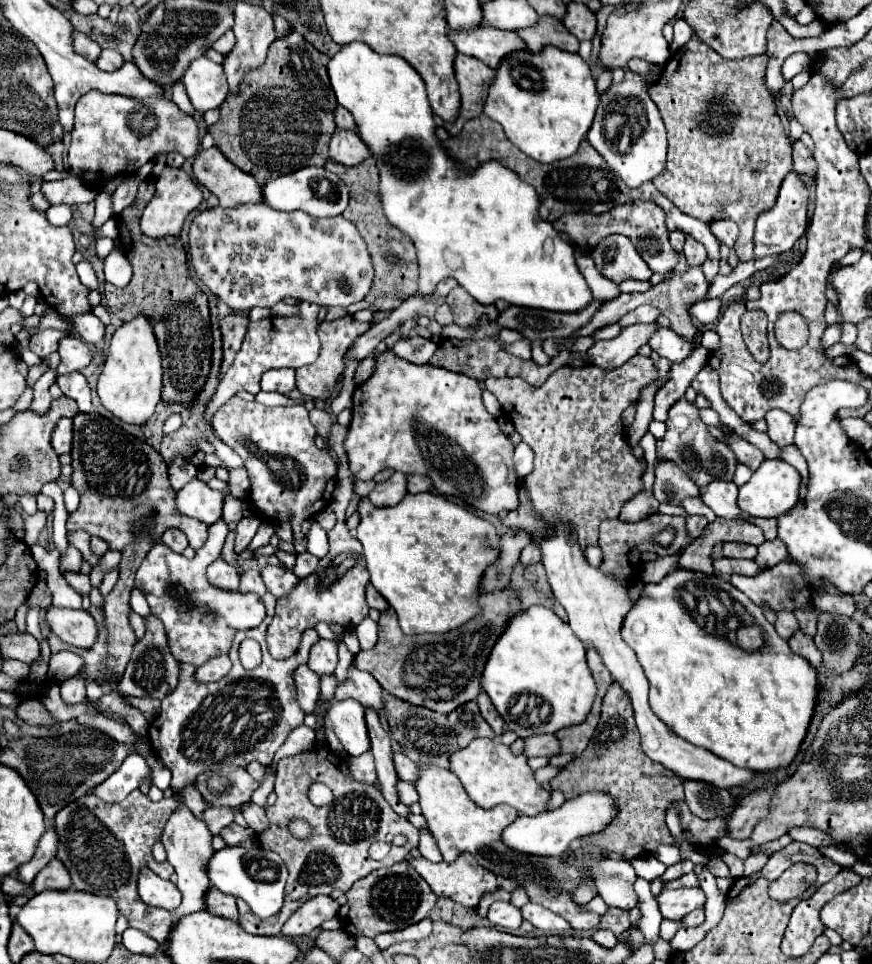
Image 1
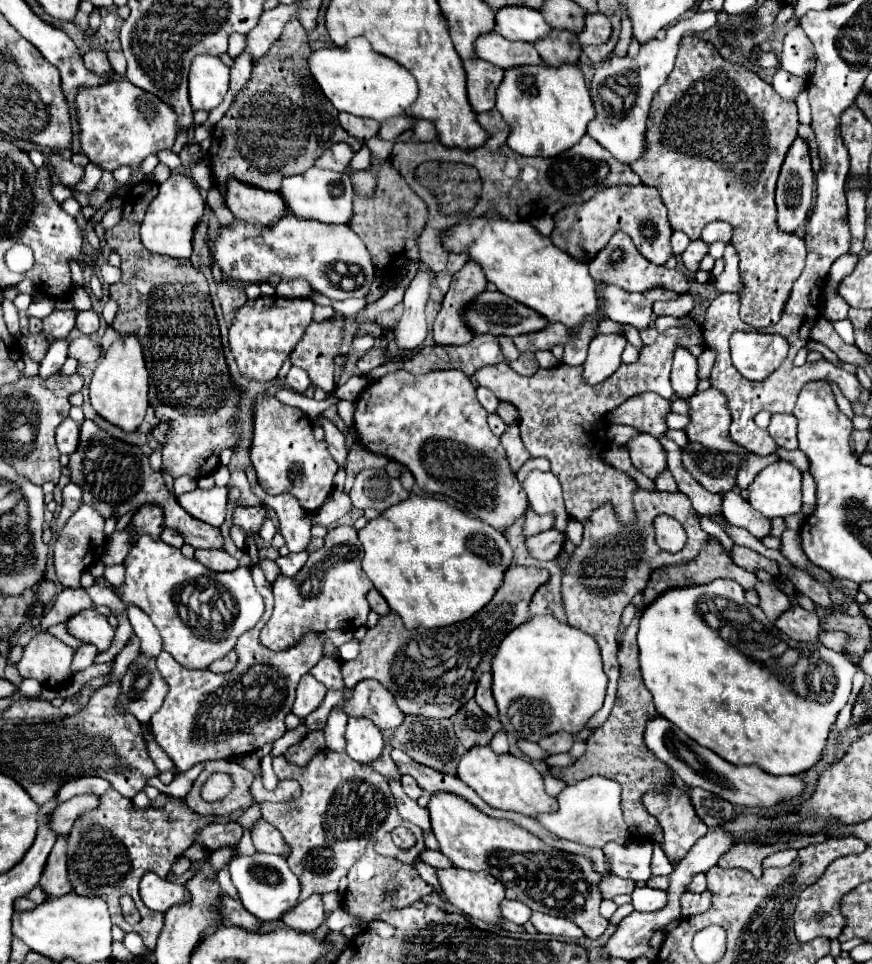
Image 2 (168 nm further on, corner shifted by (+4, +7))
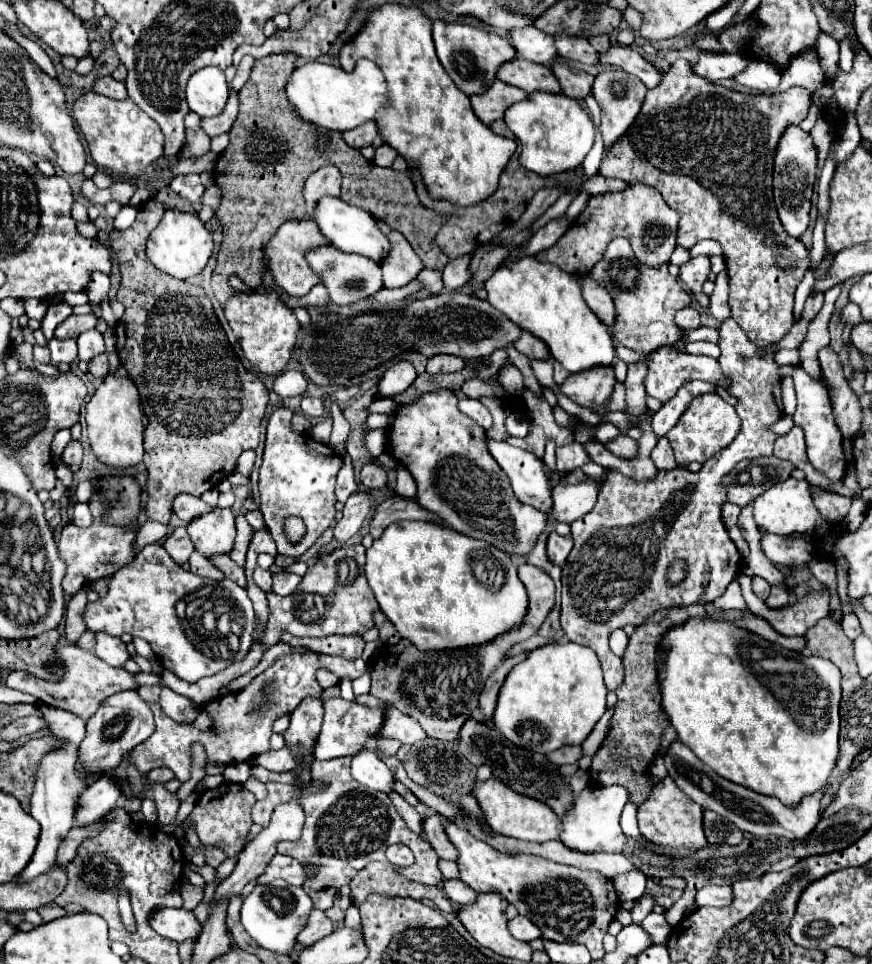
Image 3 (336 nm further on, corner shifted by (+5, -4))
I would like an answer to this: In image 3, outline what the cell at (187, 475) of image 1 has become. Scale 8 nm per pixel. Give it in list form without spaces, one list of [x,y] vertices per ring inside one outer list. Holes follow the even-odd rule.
[[[179,495],[179,497],[173,501],[173,511],[175,511],[175,515],[177,515],[181,521],[191,523],[191,519],[197,519],[197,515],[205,515],[207,511],[213,511],[213,507],[209,507],[207,503],[203,503],[203,501],[197,499],[197,497]]]

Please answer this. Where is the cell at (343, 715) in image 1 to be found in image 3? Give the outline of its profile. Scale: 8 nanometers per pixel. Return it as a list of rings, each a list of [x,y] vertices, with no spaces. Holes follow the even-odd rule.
[[[363,749],[361,753],[357,753],[353,757],[351,763],[351,775],[365,787],[373,789],[373,791],[383,791],[383,793],[391,793],[393,789],[393,775],[387,769],[387,765],[375,755],[373,749]]]

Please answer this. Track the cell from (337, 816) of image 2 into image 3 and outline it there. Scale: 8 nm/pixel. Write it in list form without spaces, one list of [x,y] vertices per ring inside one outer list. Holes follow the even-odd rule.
[[[339,757],[329,761],[315,761],[313,763],[313,783],[311,787],[299,791],[293,785],[285,783],[267,783],[267,797],[263,801],[257,801],[253,805],[253,821],[261,827],[267,827],[269,817],[275,809],[275,805],[289,801],[291,797],[299,797],[305,811],[305,825],[303,835],[299,841],[281,841],[277,843],[277,851],[281,855],[295,857],[301,861],[313,877],[307,879],[303,889],[313,899],[315,909],[327,911],[333,907],[335,893],[347,885],[367,863],[371,861],[387,861],[385,849],[393,843],[405,843],[411,847],[415,855],[415,863],[411,867],[403,867],[403,875],[407,879],[413,879],[423,885],[437,885],[443,877],[437,867],[437,855],[429,847],[427,841],[423,841],[419,835],[407,829],[405,821],[393,807],[391,799],[385,793],[379,791],[367,791],[367,787],[361,787],[361,783],[355,783],[351,777],[351,757]],[[321,781],[327,781],[325,787],[321,787]]]

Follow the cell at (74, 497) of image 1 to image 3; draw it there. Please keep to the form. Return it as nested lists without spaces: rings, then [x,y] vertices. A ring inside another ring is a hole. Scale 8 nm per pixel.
[[[77,503],[75,505],[75,517],[73,523],[79,527],[89,527],[91,525],[91,515],[89,515],[89,507],[87,503]]]

